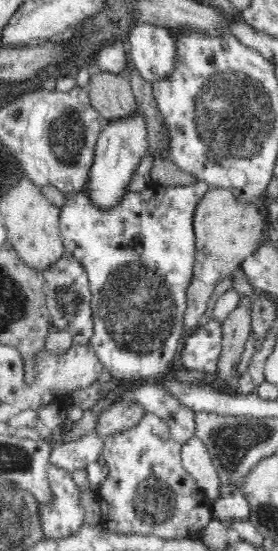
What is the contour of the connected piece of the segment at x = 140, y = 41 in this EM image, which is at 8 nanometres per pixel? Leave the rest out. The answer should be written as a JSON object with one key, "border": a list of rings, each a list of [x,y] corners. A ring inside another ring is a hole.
{"border":[[[137,23],[127,42],[131,67],[137,69],[143,80],[161,83],[176,69],[176,42],[168,27]]]}

